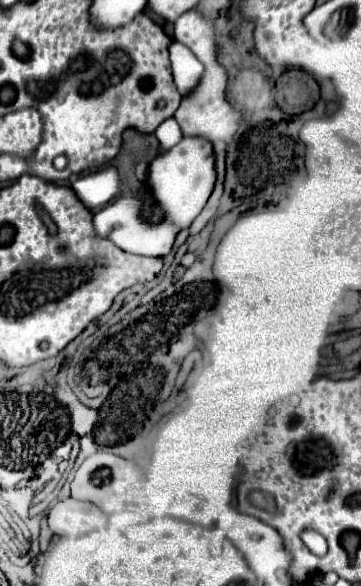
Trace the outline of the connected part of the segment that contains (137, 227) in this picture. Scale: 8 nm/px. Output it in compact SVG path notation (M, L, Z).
M123 196L109 202L99 212L93 214L93 228L99 236L109 238L119 248L125 248L125 252L139 254L139 256L155 256L155 258L169 254L177 236L177 228L167 220L159 224L145 224L139 214L141 214L141 202L135 196Z

